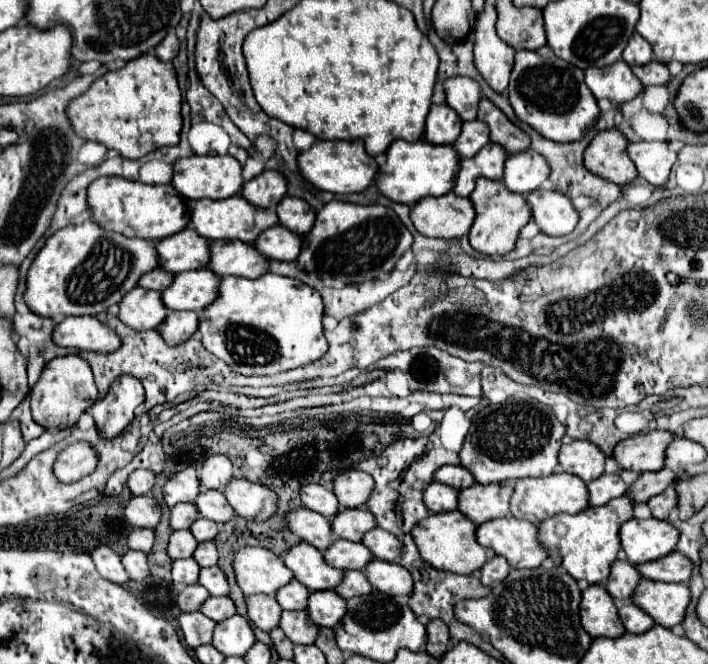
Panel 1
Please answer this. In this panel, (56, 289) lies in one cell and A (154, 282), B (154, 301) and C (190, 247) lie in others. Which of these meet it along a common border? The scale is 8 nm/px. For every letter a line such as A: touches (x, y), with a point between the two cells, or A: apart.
A: touches (145, 273)
B: touches (125, 295)
C: touches (157, 254)

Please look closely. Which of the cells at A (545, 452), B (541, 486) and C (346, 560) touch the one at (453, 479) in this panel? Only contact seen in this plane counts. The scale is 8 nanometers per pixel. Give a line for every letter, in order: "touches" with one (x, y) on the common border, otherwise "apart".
A: touches (468, 470)
B: apart
C: apart

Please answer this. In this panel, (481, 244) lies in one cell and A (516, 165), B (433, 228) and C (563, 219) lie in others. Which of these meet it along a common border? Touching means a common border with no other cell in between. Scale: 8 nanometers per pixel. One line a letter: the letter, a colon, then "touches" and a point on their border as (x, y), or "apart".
A: touches (512, 191)
B: touches (475, 214)
C: touches (529, 206)

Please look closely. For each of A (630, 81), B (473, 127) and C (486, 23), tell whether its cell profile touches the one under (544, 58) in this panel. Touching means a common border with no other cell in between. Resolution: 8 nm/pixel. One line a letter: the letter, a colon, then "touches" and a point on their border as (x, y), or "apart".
A: touches (588, 86)
B: apart
C: touches (511, 71)

